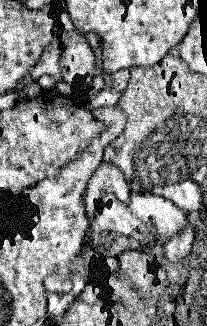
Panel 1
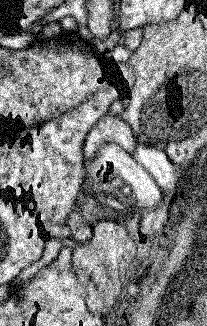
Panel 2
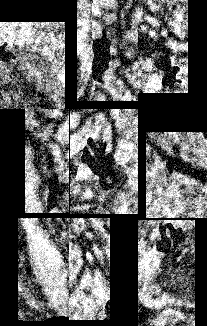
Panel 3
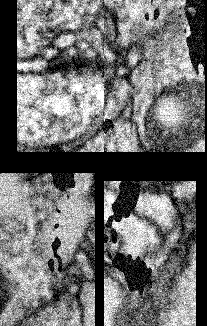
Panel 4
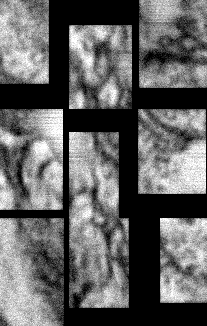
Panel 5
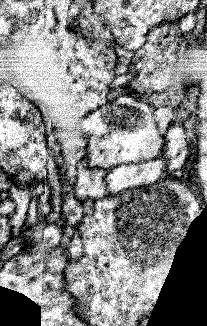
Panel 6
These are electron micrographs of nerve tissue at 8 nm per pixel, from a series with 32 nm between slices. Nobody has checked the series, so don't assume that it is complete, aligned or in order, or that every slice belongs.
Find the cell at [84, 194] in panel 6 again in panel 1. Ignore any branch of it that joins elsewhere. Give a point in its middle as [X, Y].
[107, 181]

